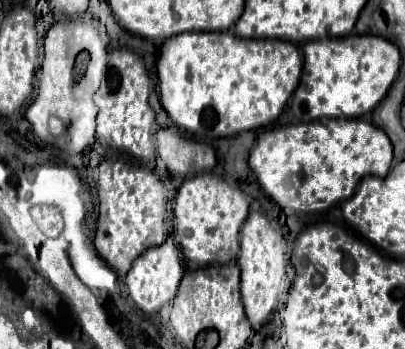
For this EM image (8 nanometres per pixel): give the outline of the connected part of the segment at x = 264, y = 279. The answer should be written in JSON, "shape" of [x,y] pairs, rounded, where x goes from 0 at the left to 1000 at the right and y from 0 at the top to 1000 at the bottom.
{"shape":[[[622,605],[598,650],[598,696],[593,696],[593,736],[588,759],[598,771],[593,822],[598,822],[598,868],[607,908],[627,943],[647,937],[672,891],[686,874],[686,857],[701,834],[706,811],[706,691],[691,662],[672,650],[672,639],[642,605]]]}

